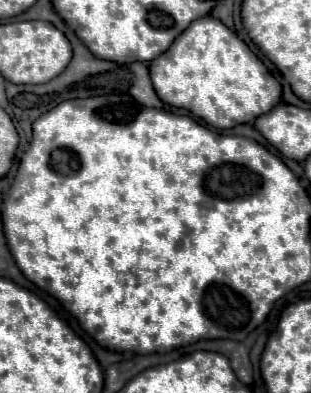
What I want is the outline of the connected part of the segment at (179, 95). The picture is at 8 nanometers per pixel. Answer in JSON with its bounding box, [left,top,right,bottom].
[149,16,281,128]

